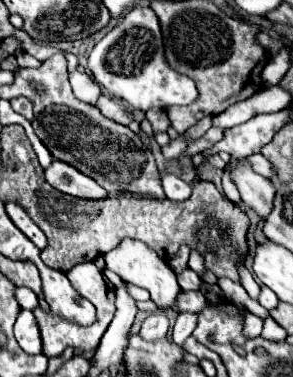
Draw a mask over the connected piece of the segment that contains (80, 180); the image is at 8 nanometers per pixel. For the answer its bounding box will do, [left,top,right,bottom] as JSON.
[45,160,109,200]

